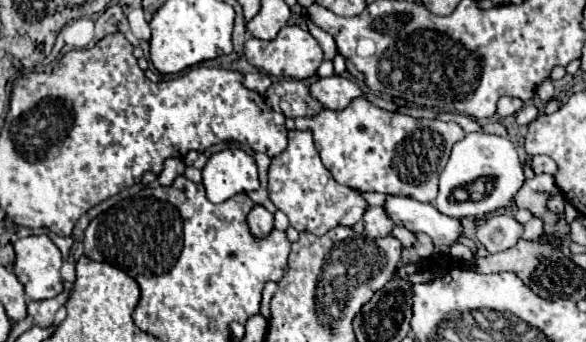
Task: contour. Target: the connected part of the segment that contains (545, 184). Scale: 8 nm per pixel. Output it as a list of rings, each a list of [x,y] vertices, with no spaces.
[[[536,175],[534,179],[526,179],[522,189],[516,193],[514,201],[518,209],[530,209],[536,217],[544,219],[544,235],[548,235],[558,247],[560,247],[560,237],[570,231],[566,225],[566,219],[558,221],[558,229],[554,229],[554,213],[546,209],[546,197],[560,193],[556,187],[556,181],[552,175]]]

